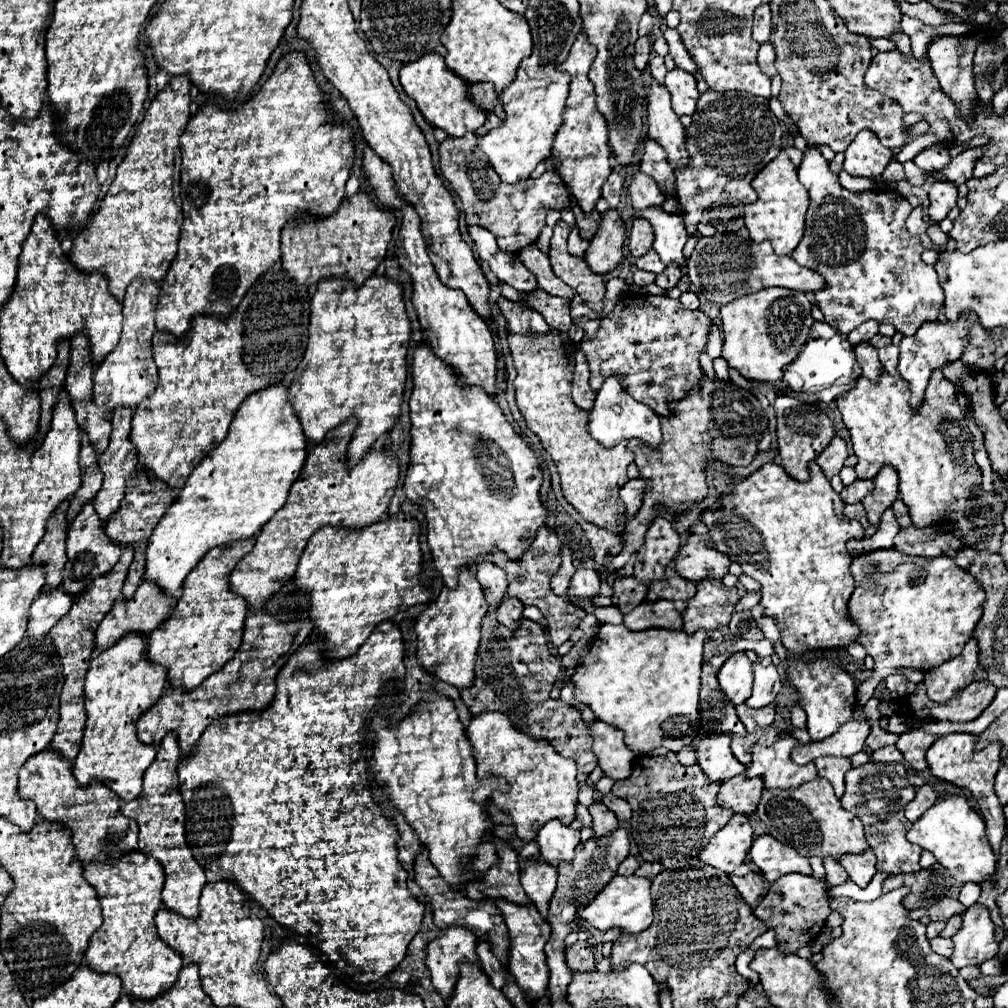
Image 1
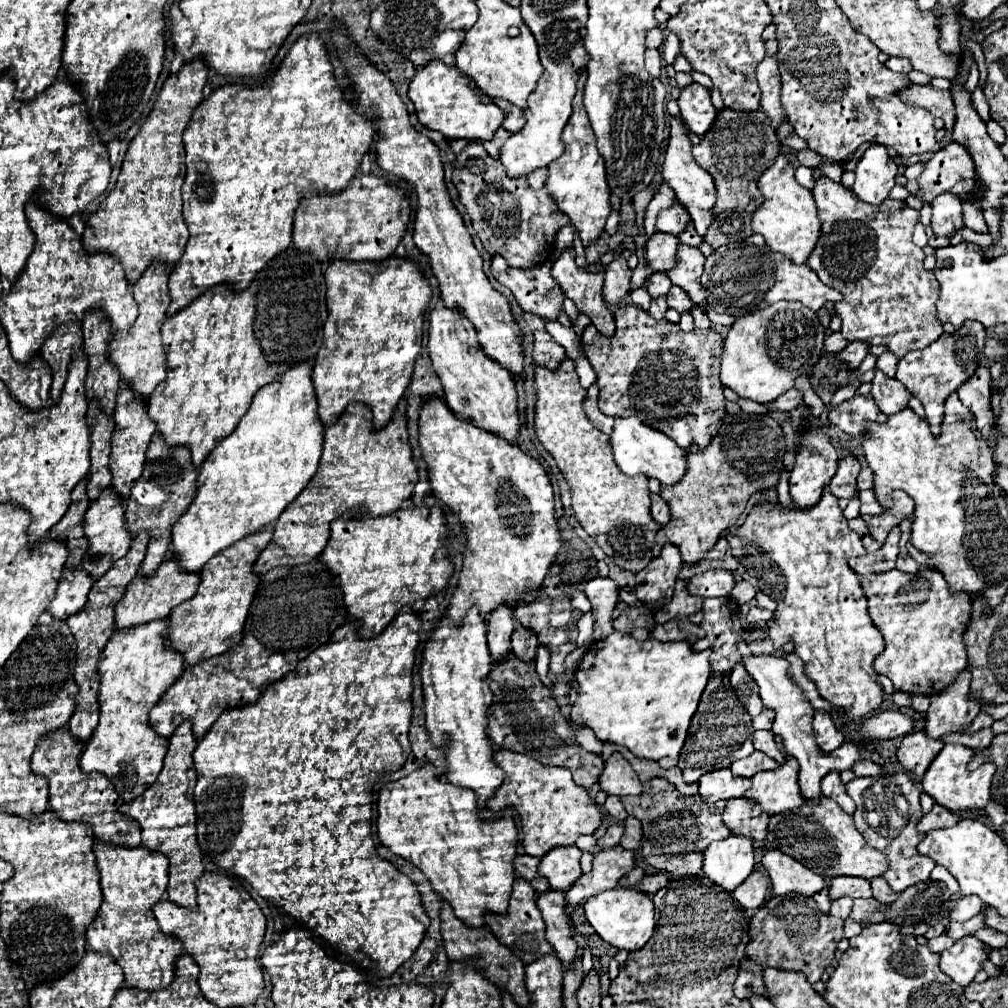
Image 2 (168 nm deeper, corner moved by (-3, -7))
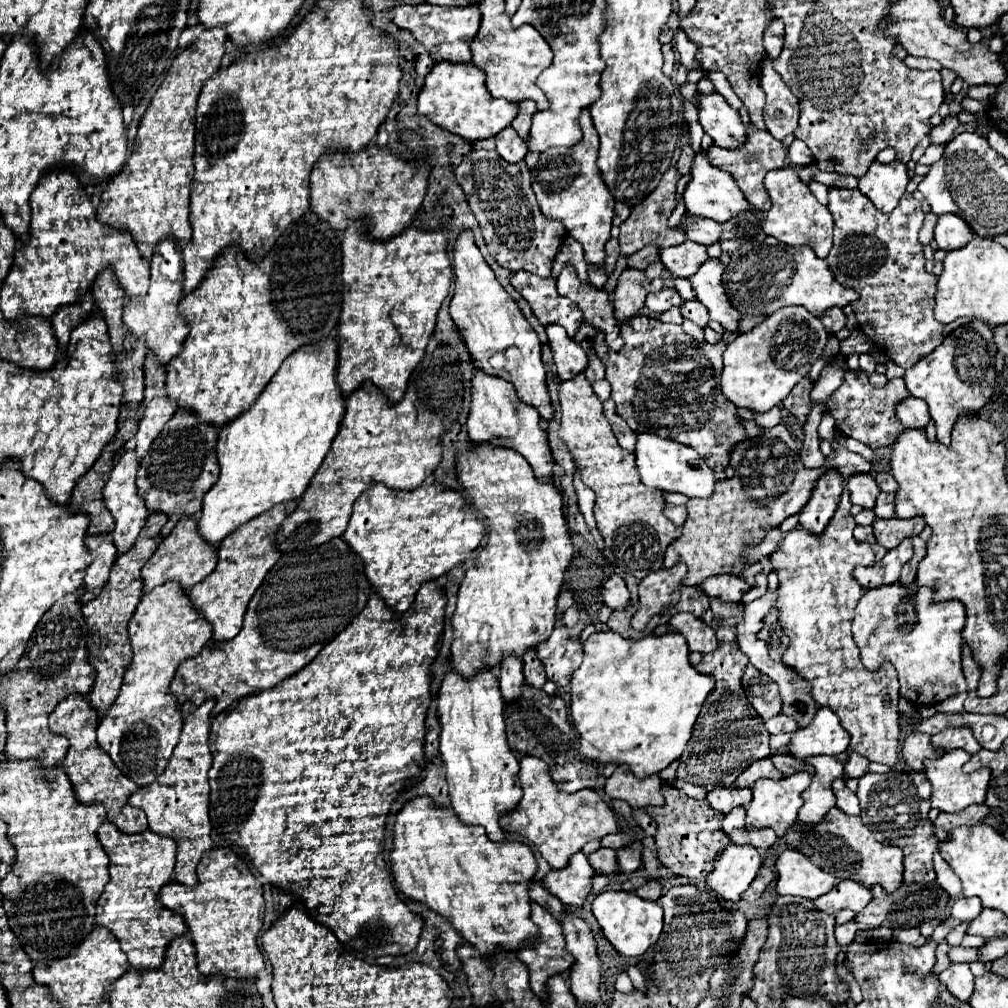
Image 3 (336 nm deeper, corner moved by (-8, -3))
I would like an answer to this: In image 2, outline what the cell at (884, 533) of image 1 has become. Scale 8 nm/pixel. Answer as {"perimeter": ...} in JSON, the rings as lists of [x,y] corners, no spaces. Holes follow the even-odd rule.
{"perimeter":[[[892,529],[886,543],[874,551],[868,553],[864,557],[856,557],[856,559],[848,559],[848,565],[852,567],[854,573],[858,575],[866,575],[866,573],[884,573],[894,569],[896,559],[898,559],[898,541],[900,541],[900,529]]]}

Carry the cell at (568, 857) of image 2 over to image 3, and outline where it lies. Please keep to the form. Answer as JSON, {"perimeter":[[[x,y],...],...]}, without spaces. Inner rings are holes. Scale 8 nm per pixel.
{"perimeter":[[[579,851],[573,855],[563,869],[551,869],[543,877],[543,885],[563,903],[571,907],[583,905],[585,897],[591,893],[593,867],[587,861],[587,855]]]}

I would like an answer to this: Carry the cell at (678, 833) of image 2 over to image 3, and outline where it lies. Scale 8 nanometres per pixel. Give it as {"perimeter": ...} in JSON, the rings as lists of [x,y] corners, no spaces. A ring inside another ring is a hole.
{"perimeter":[[[661,785],[661,795],[665,797],[663,807],[645,807],[645,813],[657,823],[657,859],[673,875],[685,875],[689,879],[705,879],[711,871],[711,861],[717,849],[723,849],[731,839],[721,831],[723,813],[707,805],[707,801],[689,799],[677,787]]]}

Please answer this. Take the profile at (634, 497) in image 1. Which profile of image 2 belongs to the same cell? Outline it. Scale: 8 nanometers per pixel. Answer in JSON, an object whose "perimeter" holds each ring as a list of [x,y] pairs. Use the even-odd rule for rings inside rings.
{"perimeter":[[[652,495],[652,517],[660,525],[666,525],[670,521],[670,507],[660,495]]]}

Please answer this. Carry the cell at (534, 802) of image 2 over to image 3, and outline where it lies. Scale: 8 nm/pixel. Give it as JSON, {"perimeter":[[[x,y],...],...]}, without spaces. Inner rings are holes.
{"perimeter":[[[523,755],[519,759],[519,781],[523,787],[523,797],[517,807],[499,819],[503,831],[515,831],[527,837],[539,853],[547,859],[553,869],[565,867],[569,857],[583,849],[591,839],[601,839],[607,833],[617,831],[617,821],[609,805],[593,789],[579,789],[575,793],[565,793],[553,781],[551,771],[545,761]]]}

